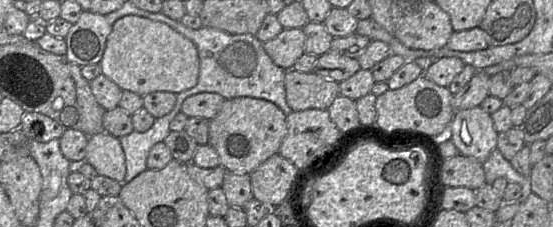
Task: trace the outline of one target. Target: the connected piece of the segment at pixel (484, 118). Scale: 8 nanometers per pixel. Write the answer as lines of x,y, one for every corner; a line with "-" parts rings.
477,106
455,111
447,128
447,134
443,137
449,137
452,140
459,154
474,158
483,163
490,153
497,148
498,132
495,129
491,115
480,106

